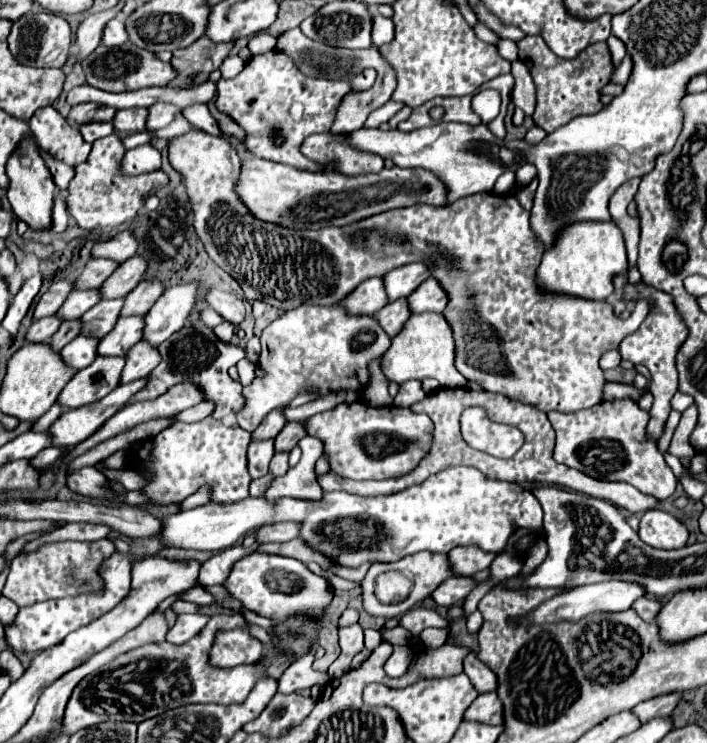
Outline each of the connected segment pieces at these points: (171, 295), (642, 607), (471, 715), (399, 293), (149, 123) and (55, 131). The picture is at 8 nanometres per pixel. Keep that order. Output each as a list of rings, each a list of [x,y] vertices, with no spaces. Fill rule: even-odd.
[[[174,285],[166,289],[154,307],[144,315],[142,339],[150,345],[160,345],[164,339],[184,327],[194,299],[196,285]]]
[[[642,597],[642,599],[636,599],[632,603],[632,609],[644,619],[644,621],[650,621],[654,623],[658,611],[660,611],[660,603],[656,599],[650,599],[650,597]]]
[[[496,691],[478,695],[464,711],[464,721],[476,721],[486,725],[502,725],[502,707]]]
[[[410,263],[388,271],[382,281],[388,293],[388,301],[396,301],[400,297],[408,297],[424,279],[430,277],[430,271],[424,263]]]
[[[154,103],[148,107],[148,119],[146,119],[146,129],[148,131],[158,131],[172,123],[172,119],[180,113],[180,109],[172,103]]]
[[[54,107],[38,109],[30,119],[30,131],[42,151],[66,165],[80,165],[88,159],[92,145],[86,143],[76,127],[72,127]]]

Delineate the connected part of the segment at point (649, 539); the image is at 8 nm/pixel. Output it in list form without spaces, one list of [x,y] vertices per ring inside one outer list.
[[[654,509],[640,519],[640,539],[656,549],[680,549],[688,543],[688,529],[672,513]]]

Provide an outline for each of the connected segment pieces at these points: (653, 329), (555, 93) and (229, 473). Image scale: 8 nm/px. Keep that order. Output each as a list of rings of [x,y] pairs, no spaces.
[[[644,281],[640,283],[628,283],[624,287],[624,301],[626,303],[636,303],[640,299],[648,299],[650,305],[650,313],[646,315],[646,319],[642,321],[642,325],[638,327],[638,331],[630,333],[628,337],[622,339],[620,343],[620,355],[622,359],[632,361],[634,365],[644,365],[650,375],[652,375],[652,395],[654,395],[654,405],[650,409],[650,423],[648,423],[648,435],[650,439],[658,439],[664,431],[666,419],[670,415],[670,399],[674,397],[674,393],[678,391],[678,373],[676,373],[676,355],[682,347],[682,343],[688,339],[688,327],[680,315],[680,311],[674,305],[672,295],[666,295],[664,291],[658,291],[654,287],[648,287]]]
[[[540,35],[524,37],[518,41],[520,47],[520,61],[526,61],[530,65],[532,61],[532,77],[536,83],[536,97],[538,105],[534,111],[534,123],[542,127],[546,133],[552,133],[554,129],[566,125],[578,115],[598,113],[604,105],[600,101],[600,89],[610,83],[610,77],[614,73],[612,55],[606,43],[594,43],[586,47],[576,59],[562,59],[550,51],[546,41]]]
[[[208,417],[196,423],[174,423],[152,437],[152,443],[154,449],[148,461],[132,457],[132,463],[138,465],[136,469],[146,479],[140,493],[146,495],[148,507],[184,501],[204,485],[212,487],[212,501],[216,503],[234,503],[248,497],[248,485],[252,481],[246,469],[248,431],[226,427],[222,421]]]

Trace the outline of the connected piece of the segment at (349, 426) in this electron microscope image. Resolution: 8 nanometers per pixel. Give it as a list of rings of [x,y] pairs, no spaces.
[[[354,401],[352,405],[340,403],[330,411],[316,413],[302,421],[308,435],[318,437],[324,443],[324,455],[330,461],[330,469],[346,479],[388,479],[396,475],[406,475],[416,463],[428,453],[428,443],[432,443],[432,421],[426,413],[412,413],[404,407],[370,407],[368,403]]]

